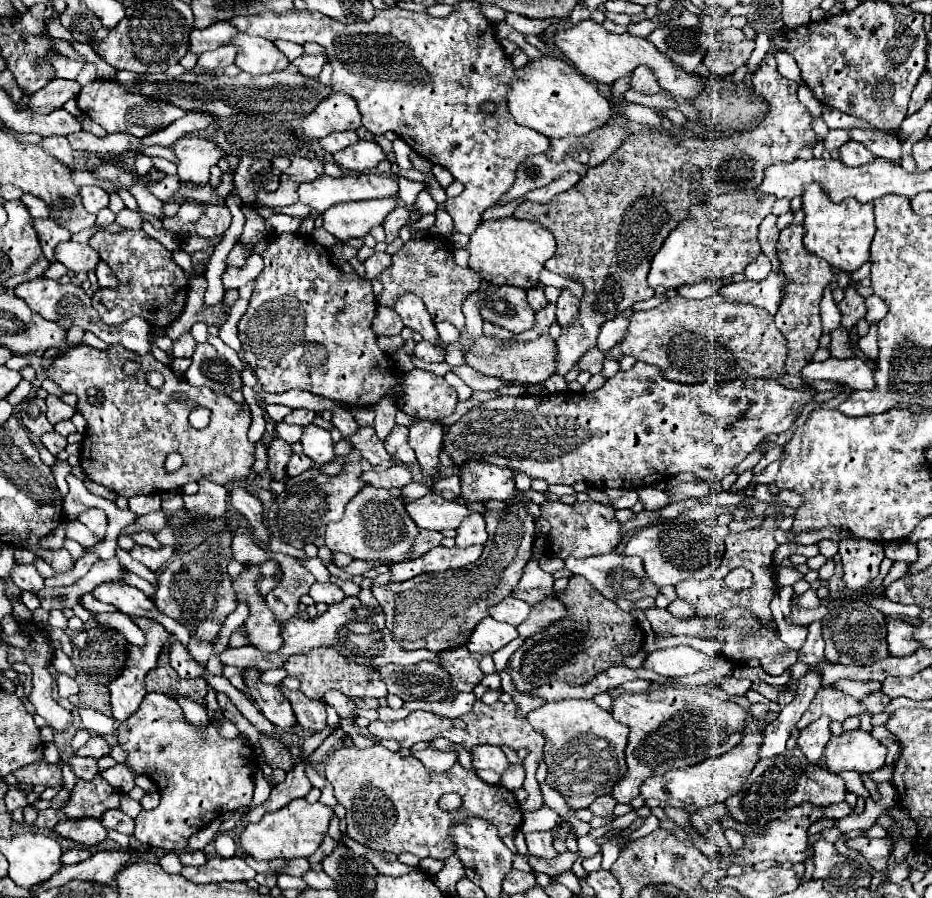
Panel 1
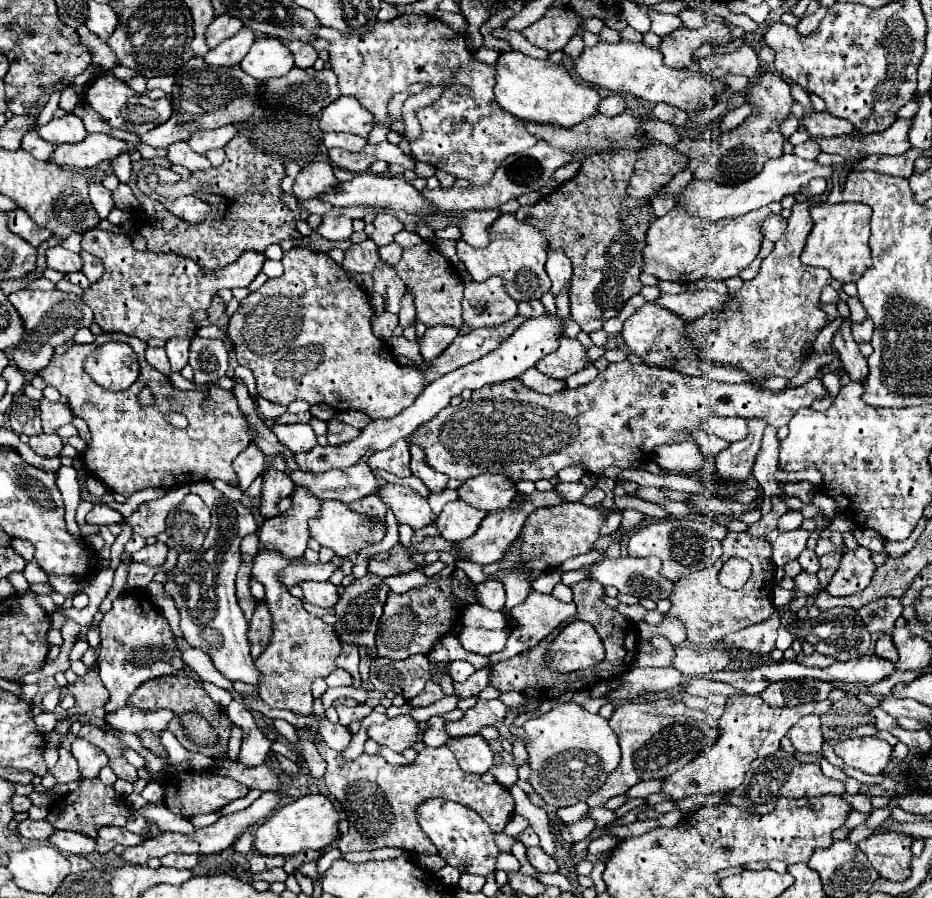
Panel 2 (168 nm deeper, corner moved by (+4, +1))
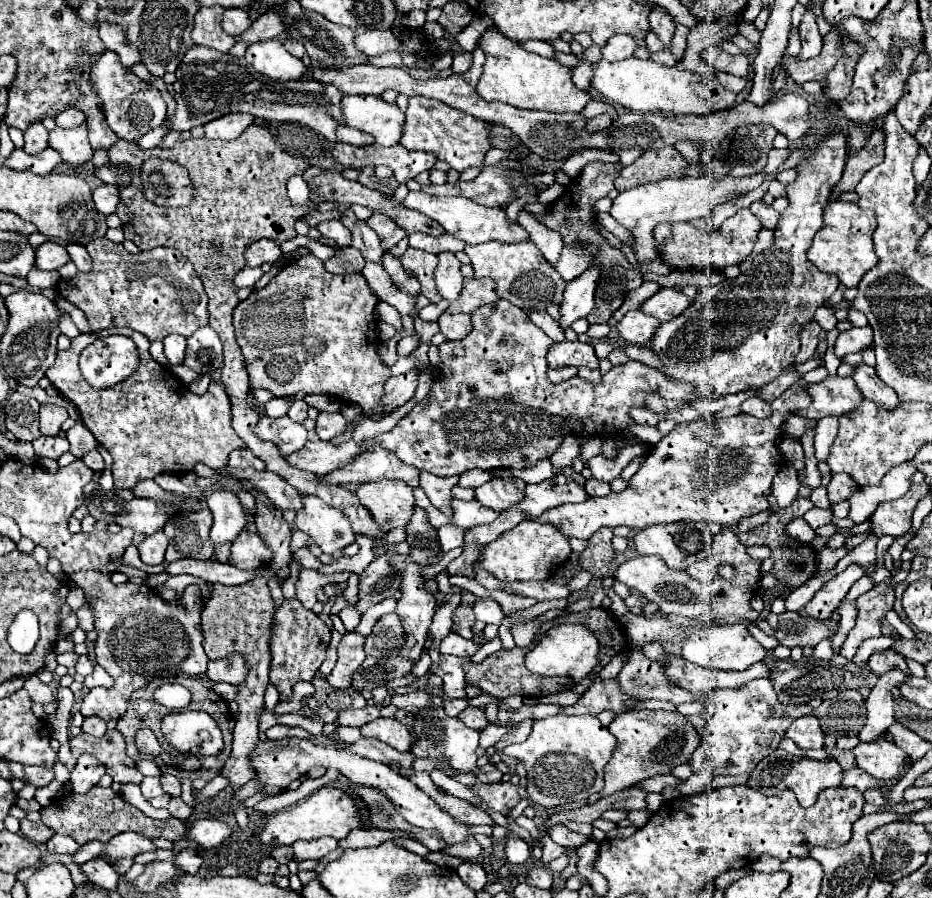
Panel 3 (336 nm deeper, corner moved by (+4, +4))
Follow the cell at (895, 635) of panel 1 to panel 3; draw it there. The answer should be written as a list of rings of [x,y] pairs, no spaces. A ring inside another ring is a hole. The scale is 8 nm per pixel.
[[[888,648],[888,650],[876,650],[870,660],[868,660],[868,668],[874,672],[874,674],[884,674],[888,672],[890,668],[898,666],[900,670],[906,670],[906,658],[902,654],[898,654],[896,650]]]

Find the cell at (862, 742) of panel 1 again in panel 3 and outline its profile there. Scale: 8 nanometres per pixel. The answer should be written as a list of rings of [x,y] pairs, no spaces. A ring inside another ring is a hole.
[[[886,738],[874,740],[874,744],[858,744],[852,754],[856,766],[874,778],[894,778],[906,770],[908,754]]]

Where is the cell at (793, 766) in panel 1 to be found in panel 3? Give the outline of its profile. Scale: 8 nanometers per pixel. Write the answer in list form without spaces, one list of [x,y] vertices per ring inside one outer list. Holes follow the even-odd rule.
[[[778,748],[766,760],[758,762],[758,766],[748,778],[748,784],[764,796],[772,796],[782,790],[792,790],[802,806],[812,806],[822,790],[842,784],[842,768],[836,760],[812,760],[804,756],[792,756],[786,750]]]

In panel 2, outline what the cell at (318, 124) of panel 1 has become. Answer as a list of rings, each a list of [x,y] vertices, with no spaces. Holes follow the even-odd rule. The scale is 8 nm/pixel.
[[[338,97],[320,113],[322,131],[344,131],[360,137],[368,137],[376,121],[368,109],[364,109],[354,97]]]

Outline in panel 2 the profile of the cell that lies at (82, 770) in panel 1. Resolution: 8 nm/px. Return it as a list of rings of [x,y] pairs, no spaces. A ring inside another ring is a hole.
[[[60,747],[60,759],[56,763],[56,767],[50,769],[50,773],[54,775],[56,783],[70,783],[70,781],[78,781],[78,767],[74,763],[72,753],[66,747]]]

